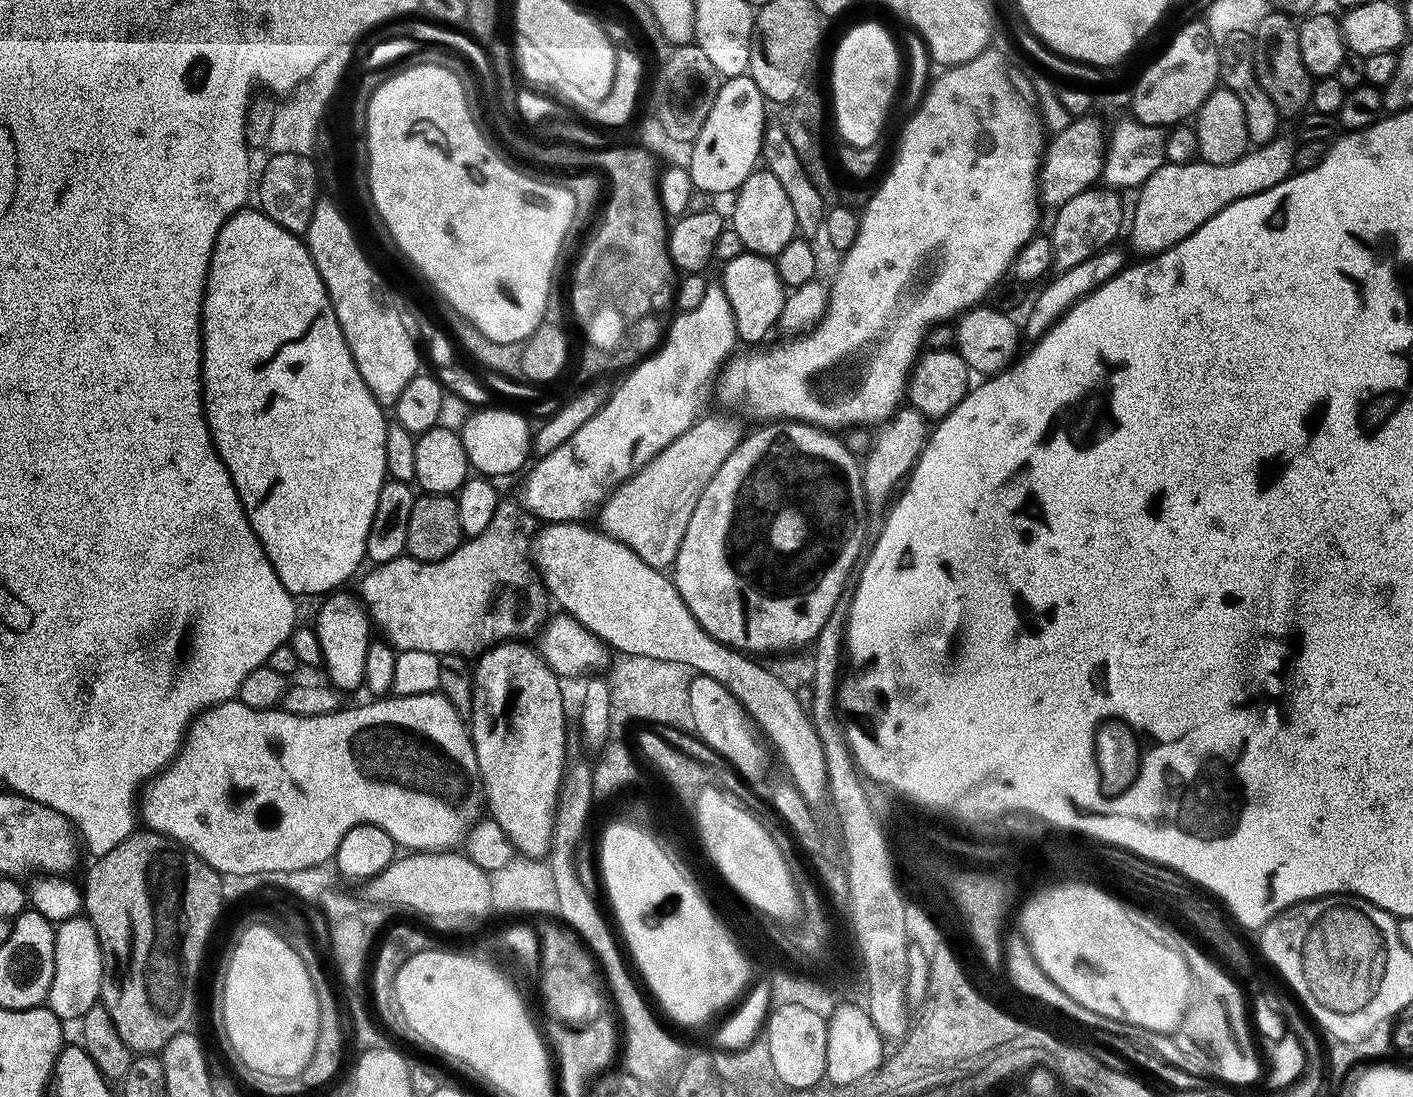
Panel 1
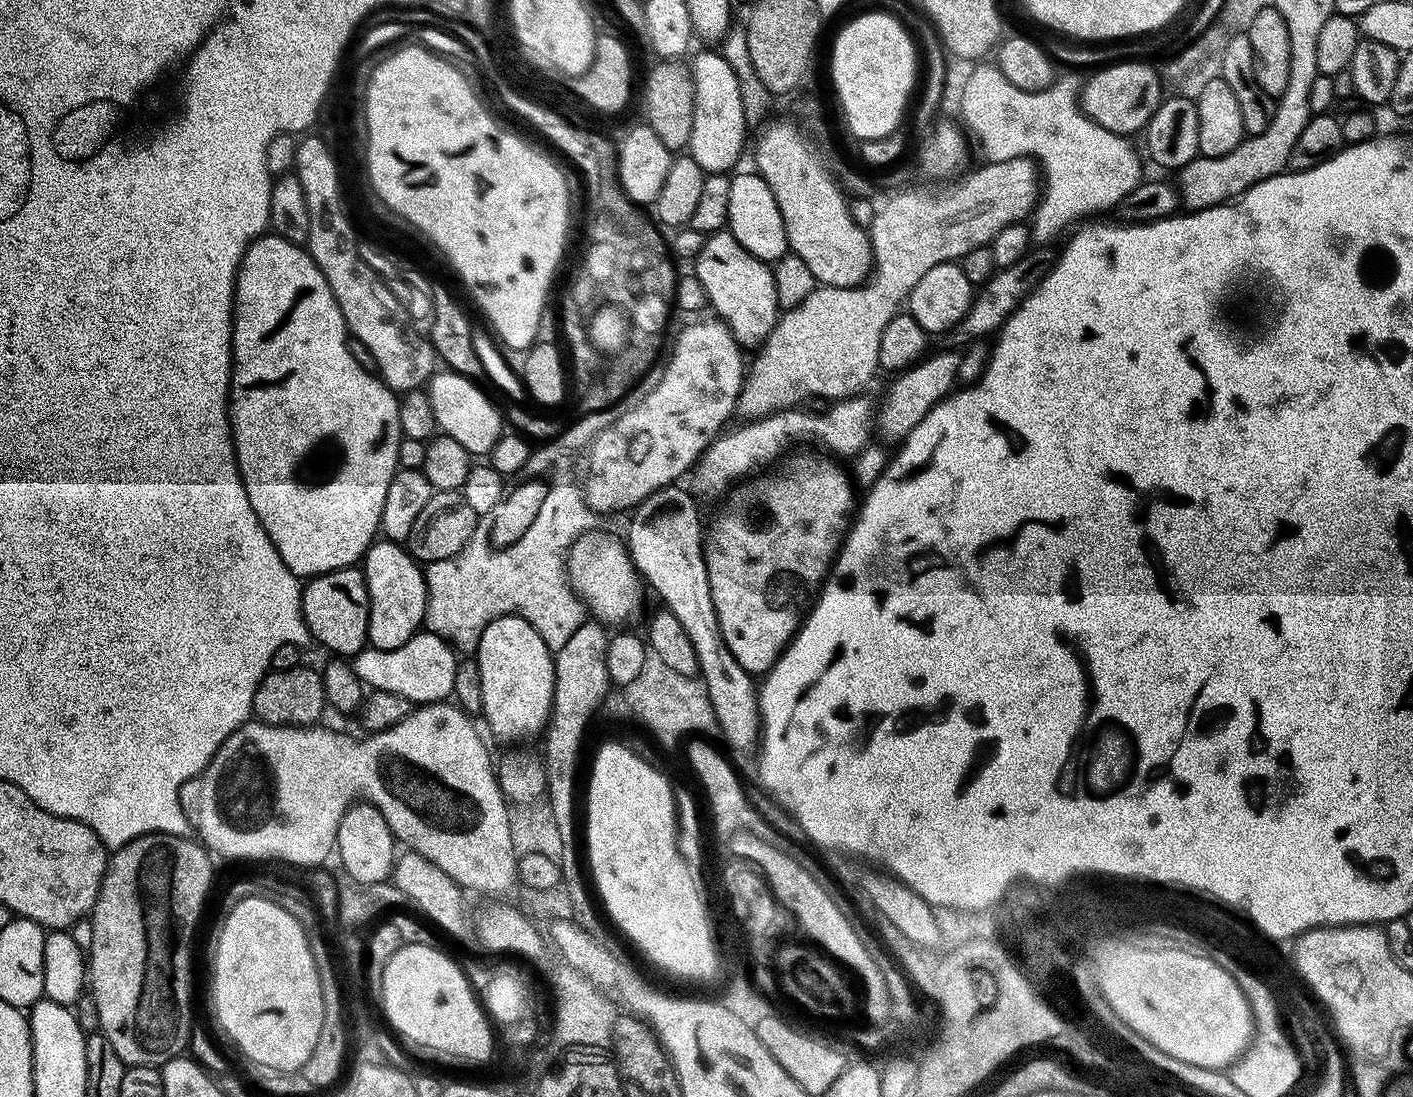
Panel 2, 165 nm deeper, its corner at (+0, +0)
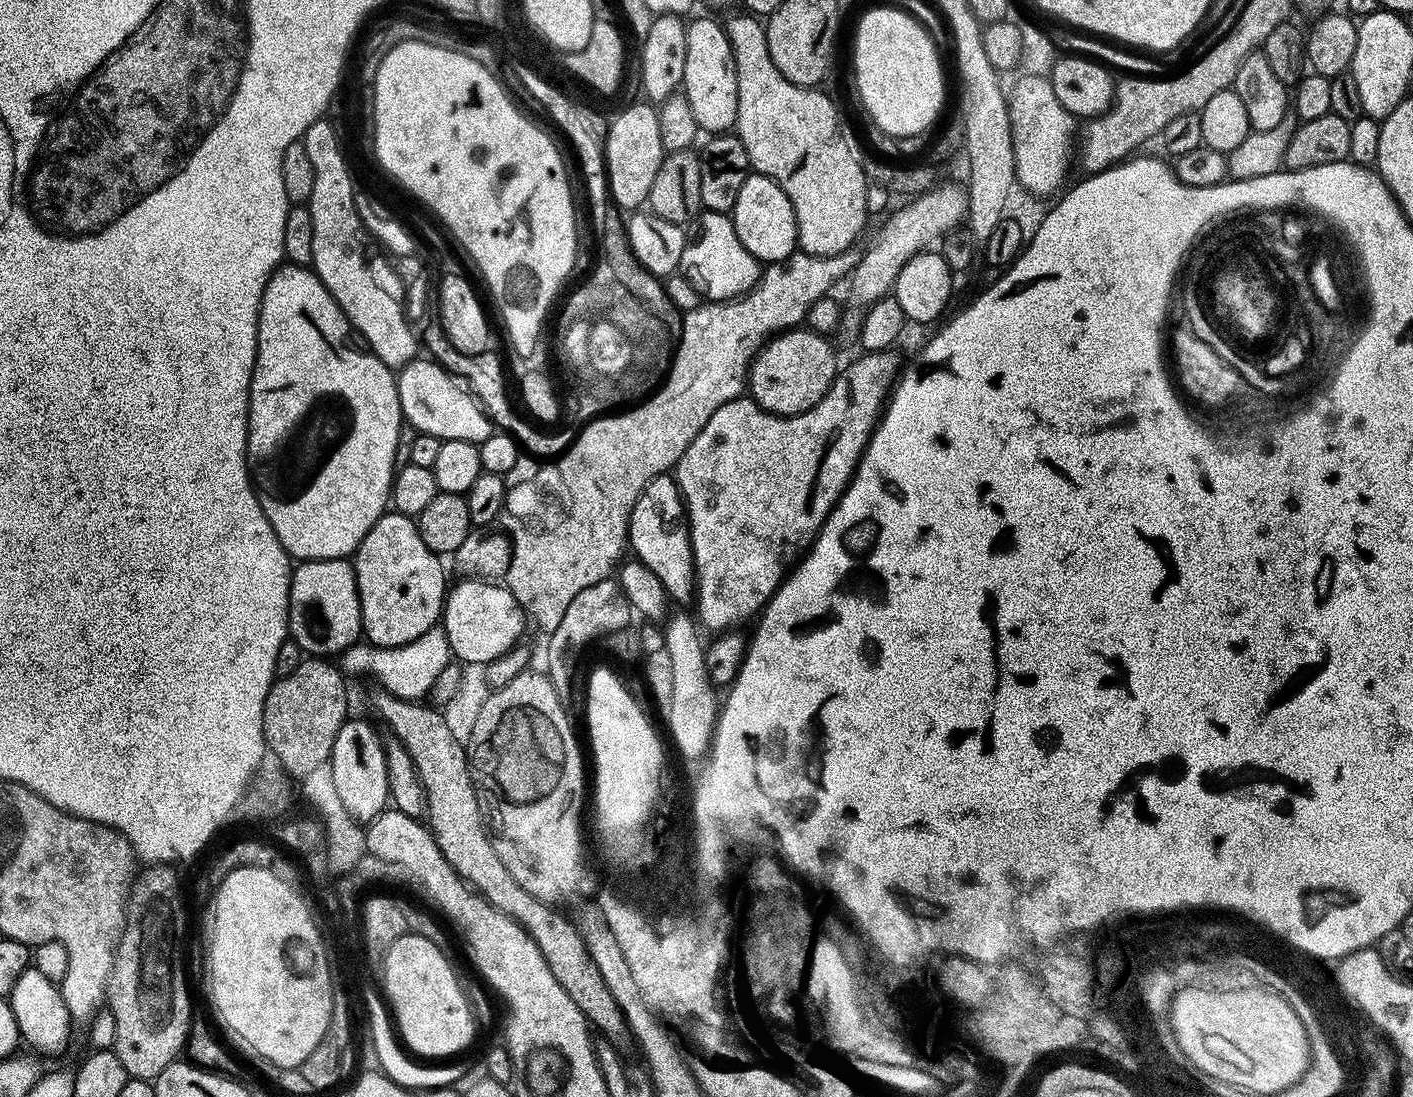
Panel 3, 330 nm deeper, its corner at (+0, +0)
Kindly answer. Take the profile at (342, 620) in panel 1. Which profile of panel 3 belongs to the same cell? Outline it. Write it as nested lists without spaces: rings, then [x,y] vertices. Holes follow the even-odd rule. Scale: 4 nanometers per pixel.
[[[348,558],[306,560],[292,569],[288,595],[288,634],[309,657],[336,658],[361,639],[362,614],[356,569]]]

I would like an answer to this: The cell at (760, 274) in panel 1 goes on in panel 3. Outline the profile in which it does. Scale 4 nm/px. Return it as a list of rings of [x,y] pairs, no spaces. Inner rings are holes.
[[[705,211],[699,217],[699,222],[700,229],[697,230],[696,237],[693,240],[691,237],[684,245],[679,271],[687,276],[691,284],[700,291],[700,295],[705,301],[734,300],[738,296],[743,296],[760,281],[761,261],[756,260],[754,254],[750,254],[750,250],[746,250],[746,246],[742,246],[742,238],[738,238],[738,234],[734,230],[731,215]]]

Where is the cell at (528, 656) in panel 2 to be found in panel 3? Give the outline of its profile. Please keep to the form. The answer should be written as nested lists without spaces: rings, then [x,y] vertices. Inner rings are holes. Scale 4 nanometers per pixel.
[[[466,578],[470,580],[460,580],[456,584],[456,589],[447,593],[444,601],[444,610],[442,613],[442,629],[448,636],[451,655],[460,662],[489,662],[506,655],[516,644],[521,643],[526,625],[526,613],[521,608],[514,594],[506,586],[499,583],[491,584],[484,578]]]

